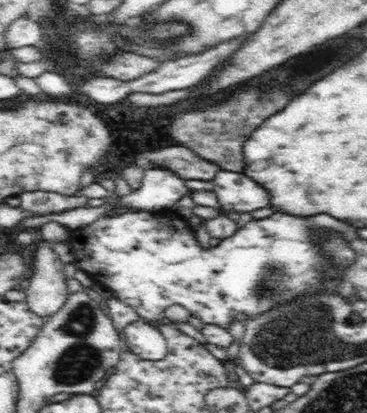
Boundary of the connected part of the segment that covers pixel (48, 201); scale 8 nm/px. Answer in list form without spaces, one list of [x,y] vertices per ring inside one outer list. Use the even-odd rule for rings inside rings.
[[[31,190],[18,195],[20,203],[18,208],[28,214],[50,214],[70,210],[71,208],[80,208],[90,206],[88,198],[83,194],[74,194],[64,196],[58,192]]]

